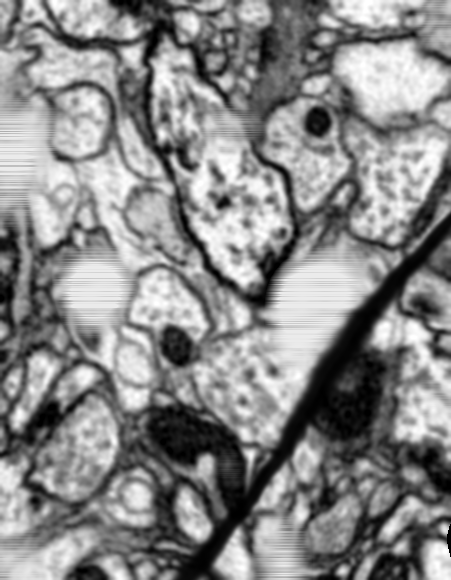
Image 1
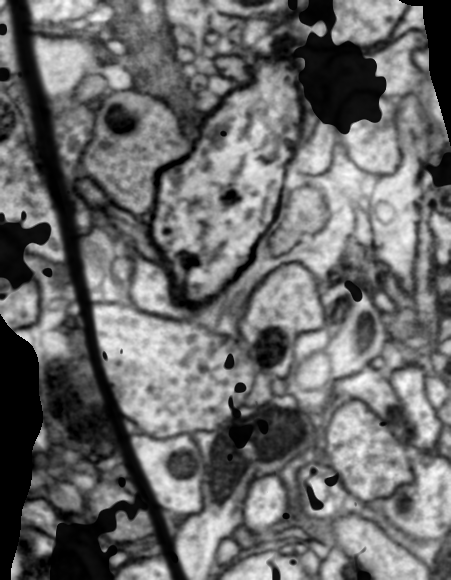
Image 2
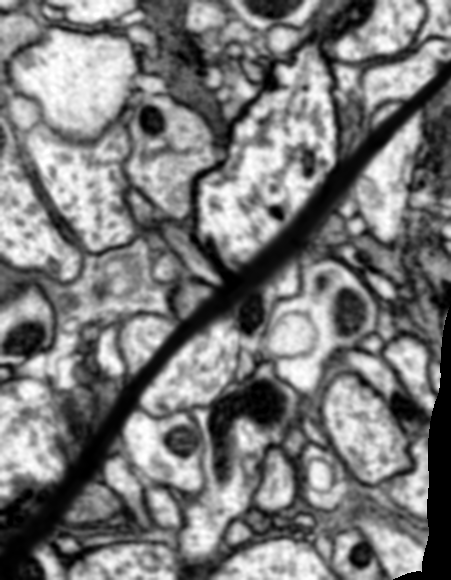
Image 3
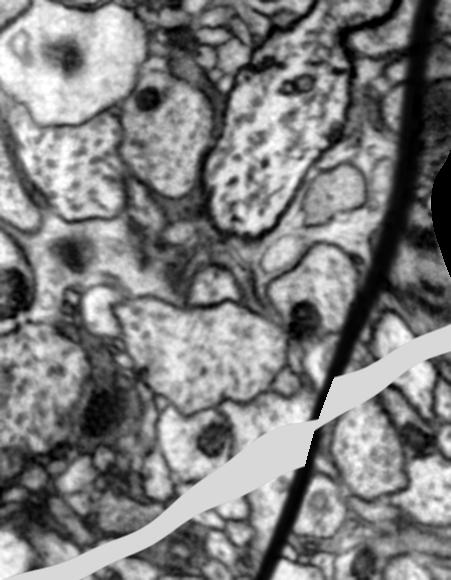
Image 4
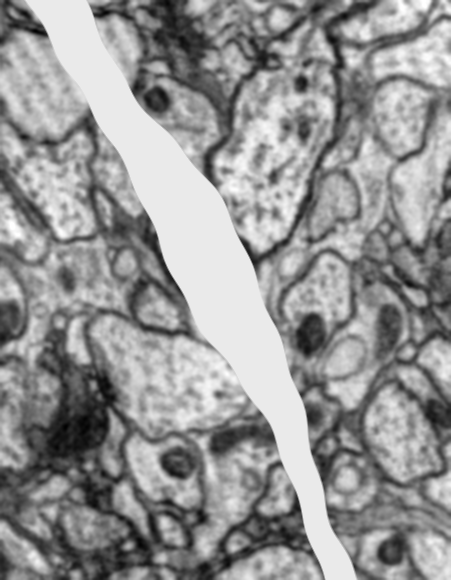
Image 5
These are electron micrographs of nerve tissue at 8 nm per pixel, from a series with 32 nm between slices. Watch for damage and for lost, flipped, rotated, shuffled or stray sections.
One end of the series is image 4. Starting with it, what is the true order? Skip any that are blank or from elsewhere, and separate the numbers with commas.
4, 5, 3, 1, 2

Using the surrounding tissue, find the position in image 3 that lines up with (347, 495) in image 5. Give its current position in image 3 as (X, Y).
(322, 494)

